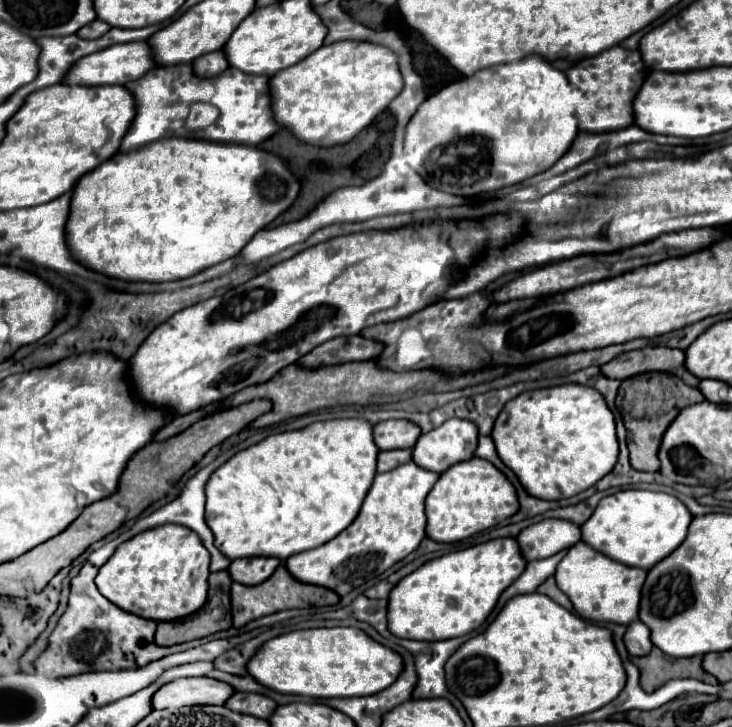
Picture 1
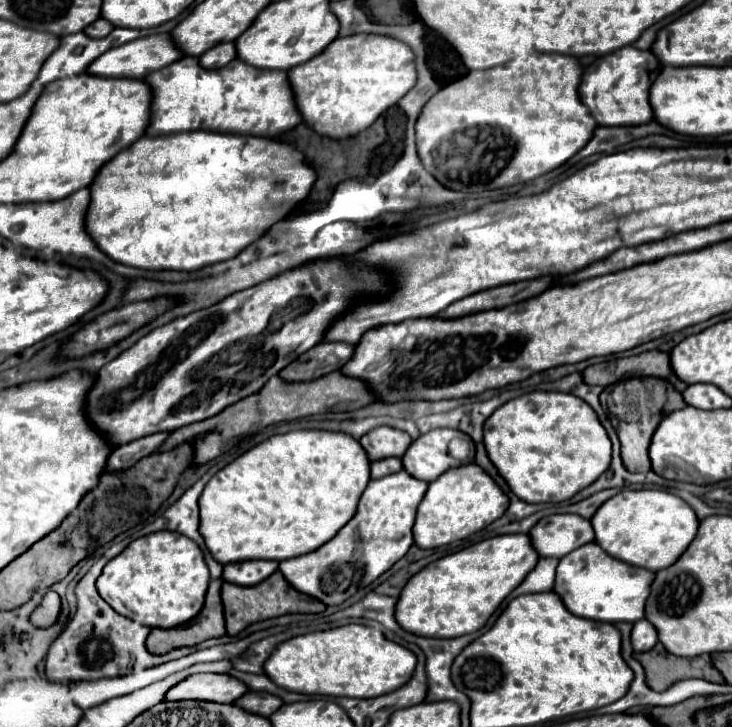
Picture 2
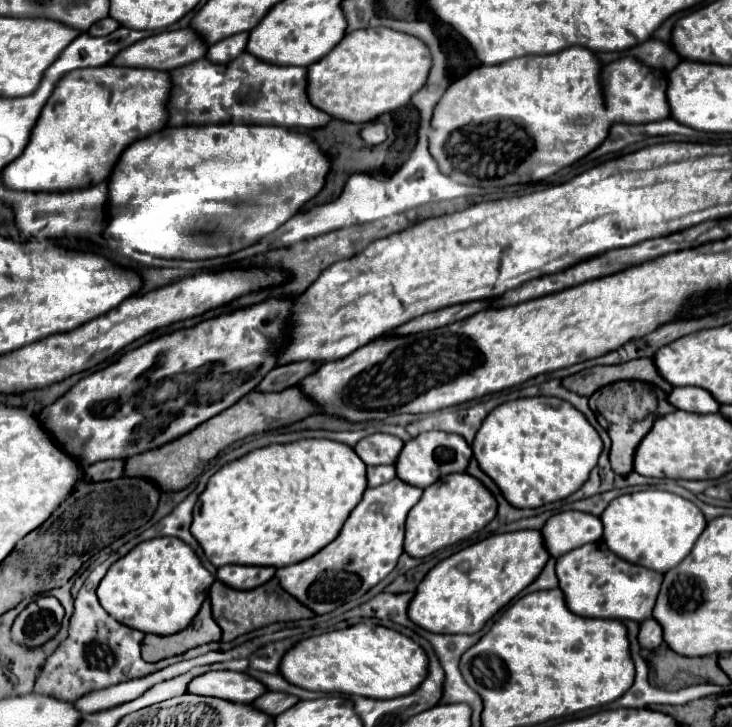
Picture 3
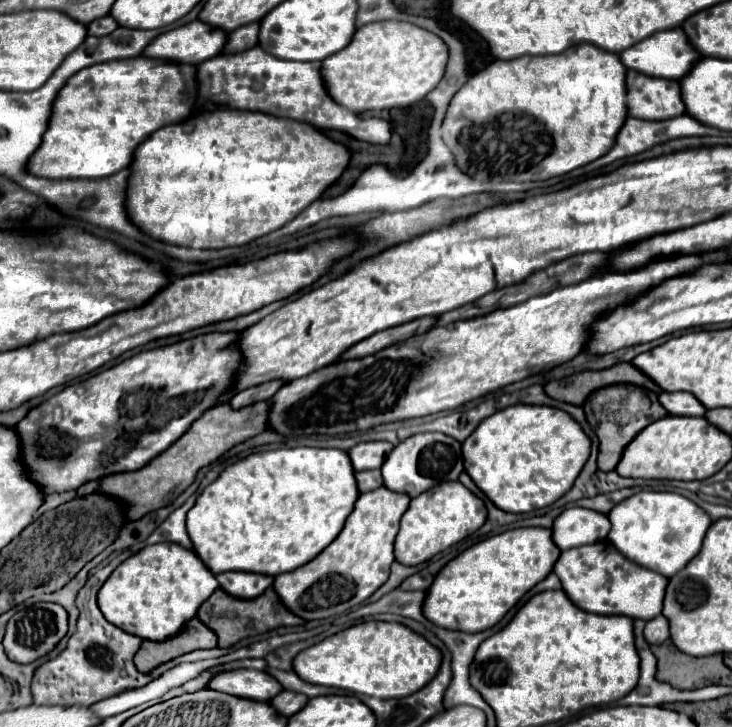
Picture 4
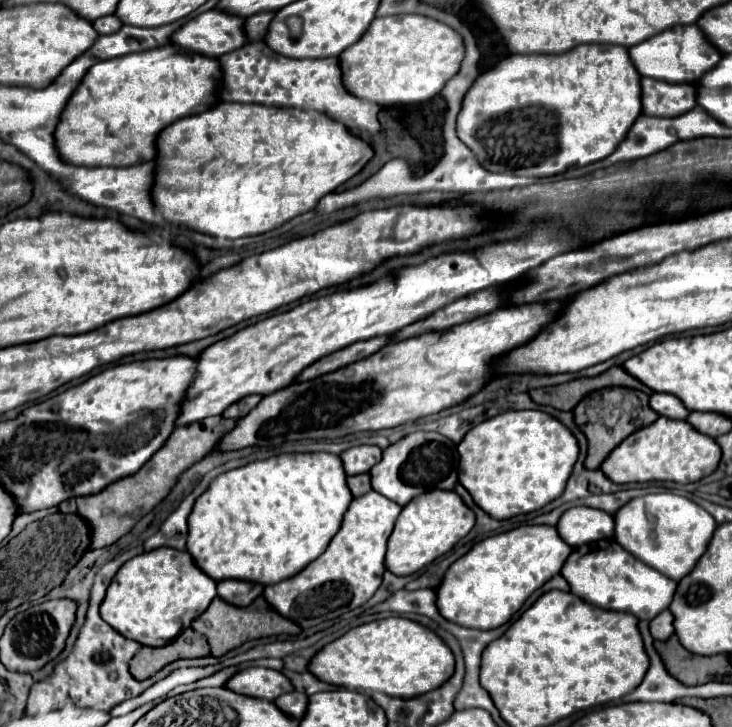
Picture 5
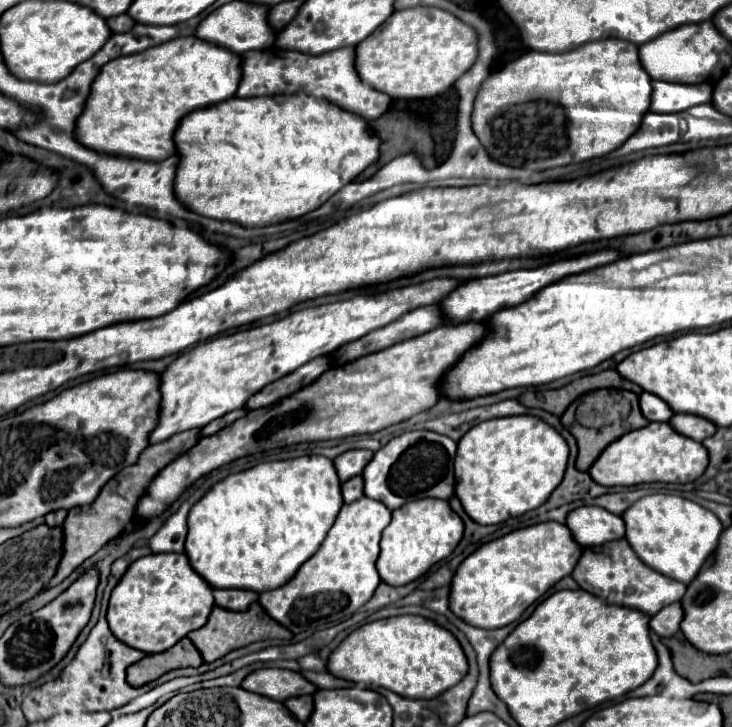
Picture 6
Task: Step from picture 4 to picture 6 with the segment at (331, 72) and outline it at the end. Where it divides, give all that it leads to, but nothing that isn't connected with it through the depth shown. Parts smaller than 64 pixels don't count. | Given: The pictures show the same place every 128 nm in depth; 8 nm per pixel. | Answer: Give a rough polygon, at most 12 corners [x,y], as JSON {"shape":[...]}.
{"shape":[[396,10],[356,46],[366,86],[444,94],[478,58],[454,14]]}

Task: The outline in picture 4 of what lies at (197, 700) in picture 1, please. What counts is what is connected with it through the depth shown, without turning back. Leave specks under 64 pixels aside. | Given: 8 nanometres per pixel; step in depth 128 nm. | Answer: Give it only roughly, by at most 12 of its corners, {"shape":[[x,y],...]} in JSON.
{"shape":[[222,672],[208,686],[240,698],[272,700],[282,690],[268,672]]}

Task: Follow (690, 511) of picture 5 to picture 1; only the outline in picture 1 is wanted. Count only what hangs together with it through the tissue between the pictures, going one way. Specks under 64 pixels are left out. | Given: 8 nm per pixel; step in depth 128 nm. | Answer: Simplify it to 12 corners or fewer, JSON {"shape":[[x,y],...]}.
{"shape":[[620,490],[598,502],[582,540],[650,570],[684,542],[676,496]]}

